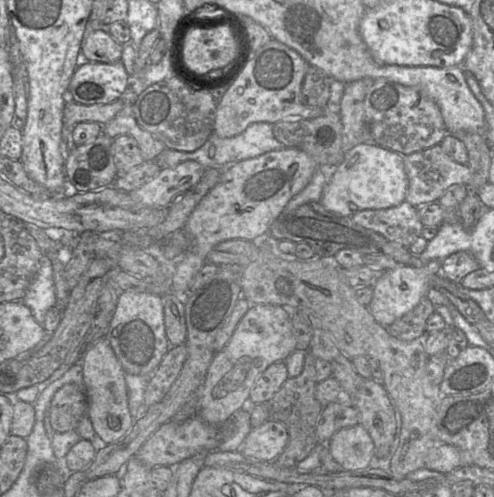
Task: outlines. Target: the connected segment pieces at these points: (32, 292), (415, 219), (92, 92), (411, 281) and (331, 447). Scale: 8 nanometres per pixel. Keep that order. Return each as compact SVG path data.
M44 255L40 267L29 284L22 302L31 310L35 320L43 326L47 311L56 306L56 292L52 263Z
M406 201L394 207L362 210L354 213L351 218L358 225L404 247L409 247L420 237L424 227L417 208Z
M80 61L66 93L66 103L109 104L130 86L130 75L121 61L114 63Z
M431 260L419 267L399 265L393 269L386 269L373 286L373 298L367 306L375 320L387 328L416 307L431 287L431 278L442 275L441 265L442 260Z
M360 424L338 430L326 443L326 447L343 471L367 469L375 459L374 442Z

